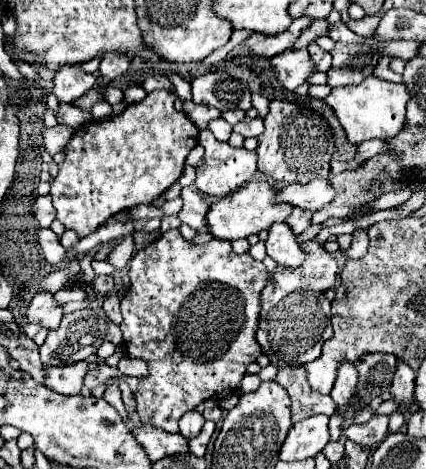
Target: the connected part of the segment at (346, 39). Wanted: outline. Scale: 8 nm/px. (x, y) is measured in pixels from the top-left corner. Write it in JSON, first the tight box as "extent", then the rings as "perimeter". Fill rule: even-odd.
{"extent":[329,22,369,44],"perimeter":[[[337,22],[331,26],[331,32],[329,36],[335,40],[335,42],[343,42],[343,44],[369,44],[367,38],[361,38],[357,36],[353,30],[349,30],[343,22]]]}

